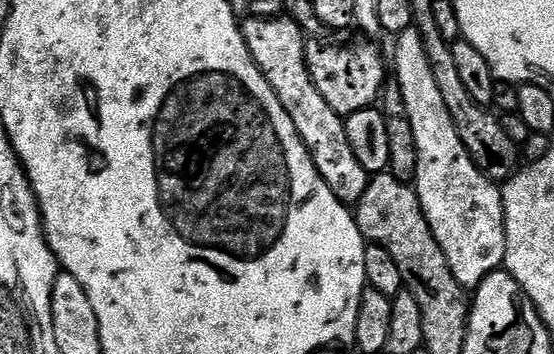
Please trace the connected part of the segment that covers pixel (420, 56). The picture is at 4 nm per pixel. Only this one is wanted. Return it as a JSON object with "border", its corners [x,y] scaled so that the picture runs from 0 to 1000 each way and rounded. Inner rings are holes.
{"border":[[[747,82],[713,102],[715,201],[711,220],[726,251],[740,353],[747,353],[747,398],[755,410],[755,477],[747,525],[769,624],[812,737],[827,805],[856,816],[910,740],[913,647],[910,644],[910,554],[904,531],[856,466],[841,410],[819,364],[819,342],[798,288],[798,263],[776,206],[762,105]]]}

